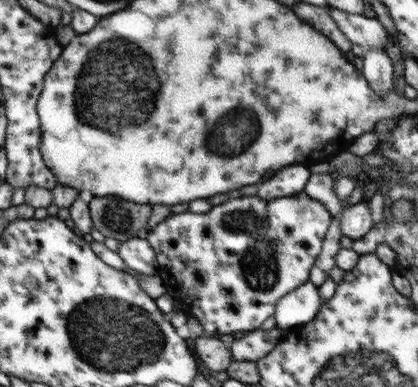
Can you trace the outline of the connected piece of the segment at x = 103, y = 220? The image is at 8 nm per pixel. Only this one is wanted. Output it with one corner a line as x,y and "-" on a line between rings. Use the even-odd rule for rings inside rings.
112,195
93,196
88,207
93,227
119,242
137,237
152,215
151,204
136,204

